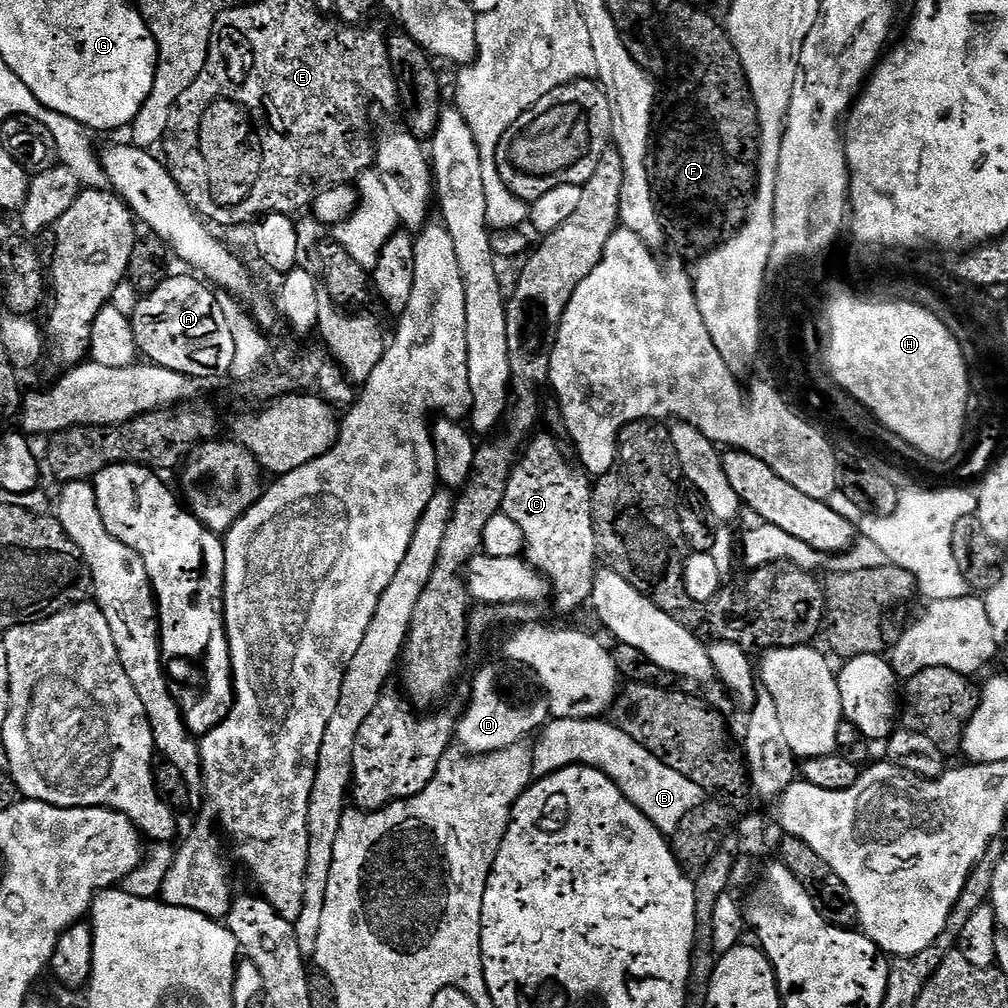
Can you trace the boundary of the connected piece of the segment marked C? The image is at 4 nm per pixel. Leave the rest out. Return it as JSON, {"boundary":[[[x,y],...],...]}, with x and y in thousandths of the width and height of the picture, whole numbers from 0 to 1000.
{"boundary":[[[529,432],[508,465],[498,505],[514,518],[520,535],[519,551],[545,575],[550,595],[552,591],[552,599],[560,607],[586,596],[593,566],[585,476],[564,456],[550,434]]]}

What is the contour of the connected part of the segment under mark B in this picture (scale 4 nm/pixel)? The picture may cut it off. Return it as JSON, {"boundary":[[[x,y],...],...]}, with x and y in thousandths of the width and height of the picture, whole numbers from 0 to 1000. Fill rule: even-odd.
{"boundary":[[[599,712],[589,714],[553,714],[545,713],[539,722],[535,723],[531,731],[532,738],[528,742],[528,768],[535,772],[544,770],[559,762],[564,762],[570,758],[576,758],[582,762],[593,764],[604,770],[621,788],[654,825],[666,827],[673,823],[673,815],[688,804],[688,800],[697,798],[700,791],[698,785],[688,776],[685,776],[673,764],[665,764],[645,744],[633,740],[625,728],[613,724]],[[533,733],[533,734],[532,734]]]}

